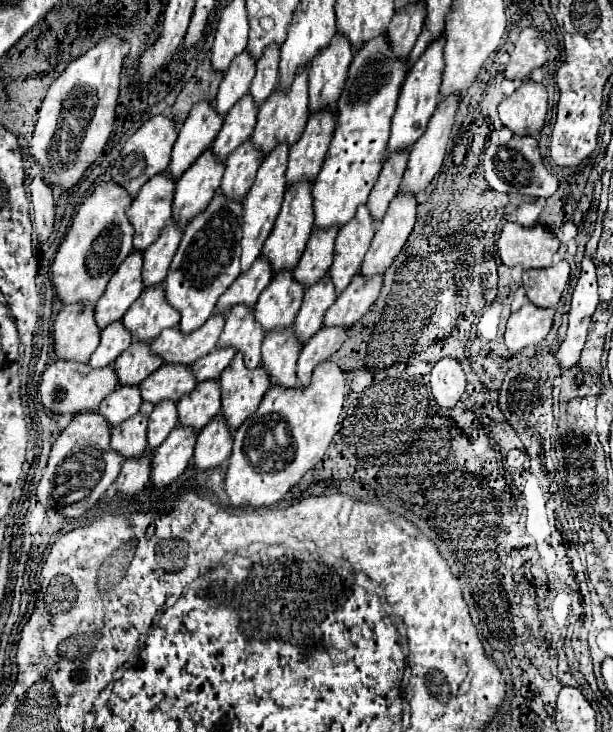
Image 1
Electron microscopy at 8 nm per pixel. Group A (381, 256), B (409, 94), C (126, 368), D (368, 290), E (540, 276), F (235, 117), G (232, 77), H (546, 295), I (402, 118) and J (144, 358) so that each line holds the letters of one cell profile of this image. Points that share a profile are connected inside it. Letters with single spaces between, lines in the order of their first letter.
A
B I
C J
D
E H
F
G

